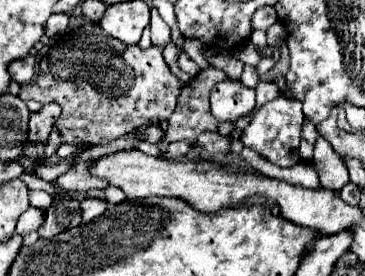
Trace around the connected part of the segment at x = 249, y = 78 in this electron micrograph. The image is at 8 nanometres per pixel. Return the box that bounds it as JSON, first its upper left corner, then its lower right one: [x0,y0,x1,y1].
[241,65,259,88]

